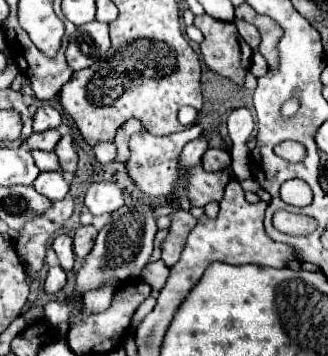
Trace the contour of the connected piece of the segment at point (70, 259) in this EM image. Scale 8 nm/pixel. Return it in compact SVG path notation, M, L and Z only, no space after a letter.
M58 235L52 243L52 249L56 251L58 259L60 259L60 267L64 271L72 271L74 269L74 251L72 251L72 237L70 235Z

